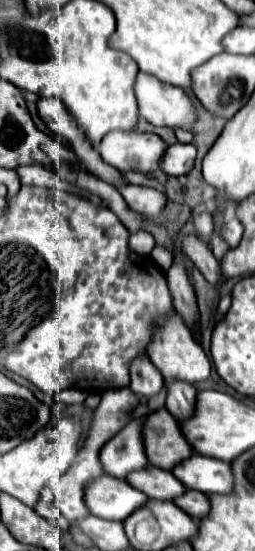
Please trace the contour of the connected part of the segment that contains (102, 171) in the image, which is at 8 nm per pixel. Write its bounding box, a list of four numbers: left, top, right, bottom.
[38,97,124,186]

